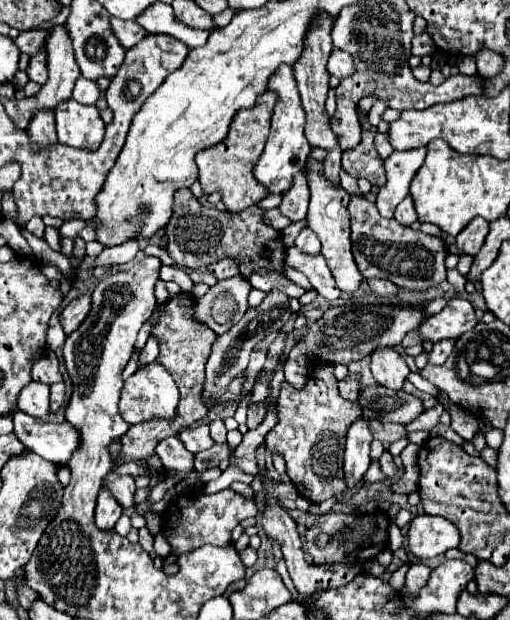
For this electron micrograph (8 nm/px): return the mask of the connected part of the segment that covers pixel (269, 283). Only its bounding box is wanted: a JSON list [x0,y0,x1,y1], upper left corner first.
[250,273,304,297]

